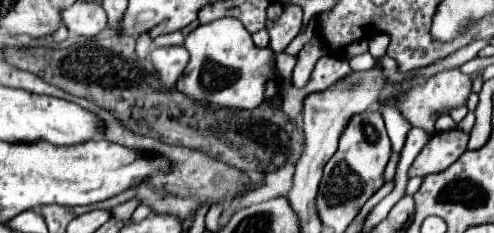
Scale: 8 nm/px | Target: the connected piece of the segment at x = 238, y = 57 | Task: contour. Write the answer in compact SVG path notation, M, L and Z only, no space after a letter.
M229 17L199 25L185 37L185 49L189 51L191 61L177 81L177 89L195 99L195 103L203 103L203 107L237 109L255 109L263 103L263 91L271 71L273 51L269 47L255 47L243 23Z

